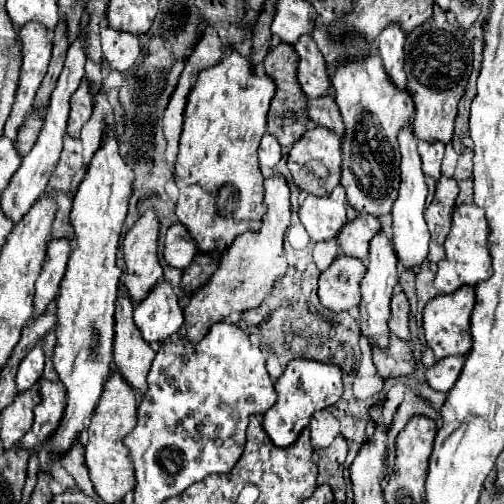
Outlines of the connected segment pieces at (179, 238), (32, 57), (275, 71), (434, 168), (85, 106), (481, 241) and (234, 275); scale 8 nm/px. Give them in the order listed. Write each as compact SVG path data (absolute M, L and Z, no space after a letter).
M181 222L173 224L165 234L165 246L163 246L163 258L173 268L187 268L197 254L197 246L185 226Z
M25 24L19 30L19 42L21 42L21 76L19 76L19 86L15 94L15 104L11 110L11 116L5 124L5 136L13 140L17 136L17 128L21 128L27 112L33 106L33 98L37 88L41 86L41 80L47 72L47 64L51 58L51 40L47 36L47 28L43 24Z
M281 42L269 50L265 56L265 74L275 82L275 96L271 100L271 110L267 116L267 132L271 136L277 136L277 142L287 148L303 136L309 122L305 112L307 98L303 96L301 86L297 86L297 54L293 54L293 48L289 44Z
M433 6L433 16L425 24L407 34L405 74L407 74L407 92L415 102L413 134L415 138L425 140L419 142L423 174L435 180L439 180L441 176L441 160L445 156L445 144L449 144L453 138L457 104L465 94L465 84L469 80L471 64L473 64L473 52L469 40L463 36L459 28L449 24L445 12L439 6Z
M81 80L81 86L75 90L75 94L69 100L71 104L71 112L69 112L69 120L67 120L67 134L71 138L79 138L81 126L91 118L93 112L93 98L89 94L89 86L87 80Z
M461 204L453 210L451 232L445 240L445 258L437 264L435 288L441 294L451 294L461 286L475 286L477 282L491 276L491 254L489 254L489 226L485 212L475 204Z
M275 172L271 178L265 180L265 206L267 214L263 218L263 226L259 232L245 232L241 234L229 250L219 258L219 266L213 276L201 286L189 302L183 306L185 324L183 324L183 338L191 344L197 344L213 324L225 320L231 312L245 312L263 304L263 300L271 294L277 280L287 270L287 258L283 252L283 234L289 226L291 218L291 204L289 204L289 186L281 172Z

